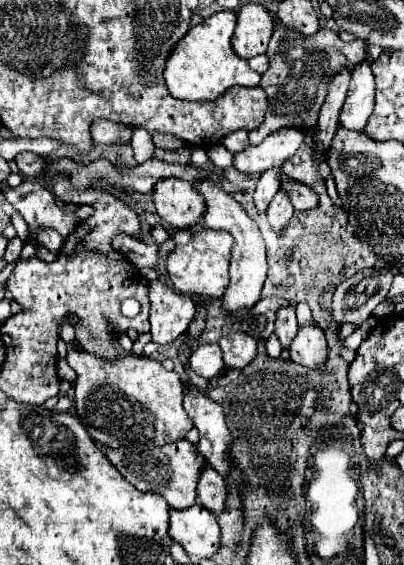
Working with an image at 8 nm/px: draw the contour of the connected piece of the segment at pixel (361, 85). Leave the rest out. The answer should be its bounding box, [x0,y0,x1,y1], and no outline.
[340,62,374,130]

